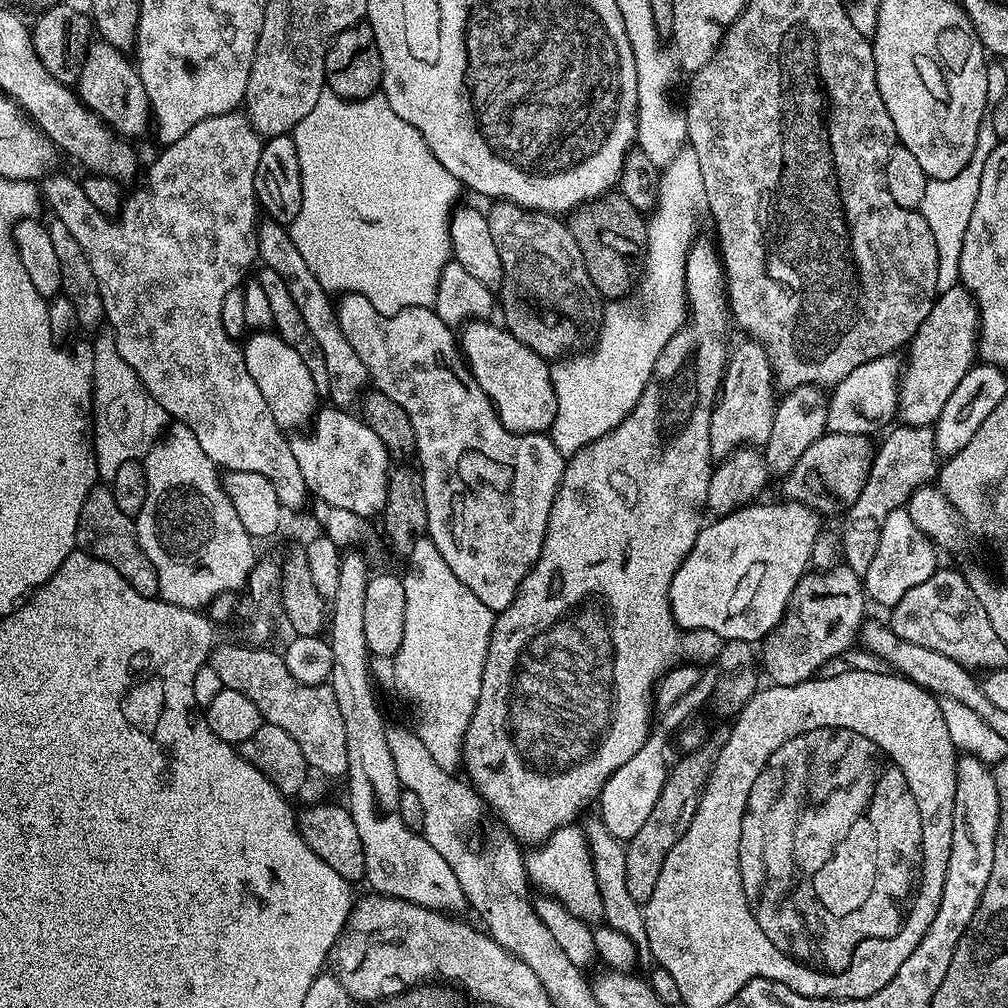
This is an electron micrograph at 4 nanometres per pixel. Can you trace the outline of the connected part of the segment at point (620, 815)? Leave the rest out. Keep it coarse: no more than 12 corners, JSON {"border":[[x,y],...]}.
{"border":[[702,676],[653,719],[648,740],[603,784],[600,819],[627,842],[650,818],[669,767],[666,742],[717,693]]}

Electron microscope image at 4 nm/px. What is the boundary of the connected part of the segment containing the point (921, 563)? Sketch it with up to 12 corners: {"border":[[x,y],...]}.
{"border":[[907,507],[880,524],[867,599],[890,610],[938,571]]}

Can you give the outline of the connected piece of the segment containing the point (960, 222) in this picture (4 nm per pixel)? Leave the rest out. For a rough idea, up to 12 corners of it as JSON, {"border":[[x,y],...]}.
{"border":[[981,126],[970,162],[929,179],[919,206],[938,246],[937,293],[957,287],[982,166],[997,146]]}

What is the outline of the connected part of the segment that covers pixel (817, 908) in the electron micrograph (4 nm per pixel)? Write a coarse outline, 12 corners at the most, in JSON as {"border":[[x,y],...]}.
{"border":[[870,738],[770,754],[742,818],[762,934],[848,976],[904,925],[920,820]]}

